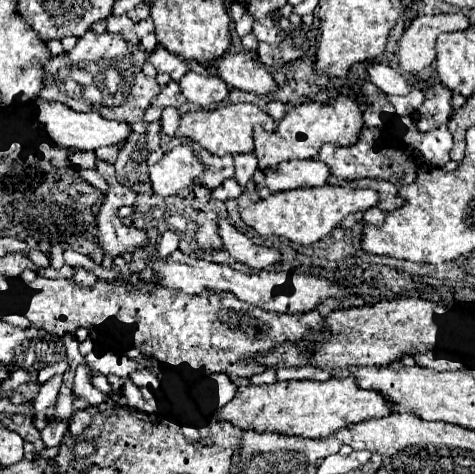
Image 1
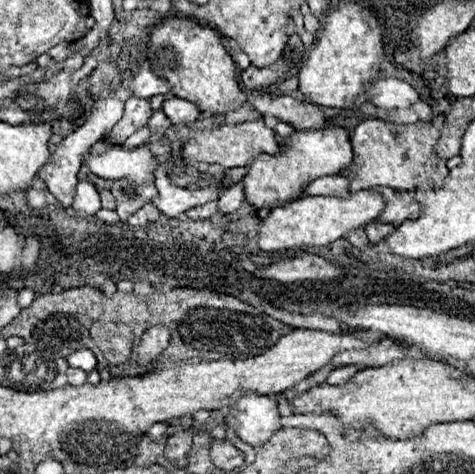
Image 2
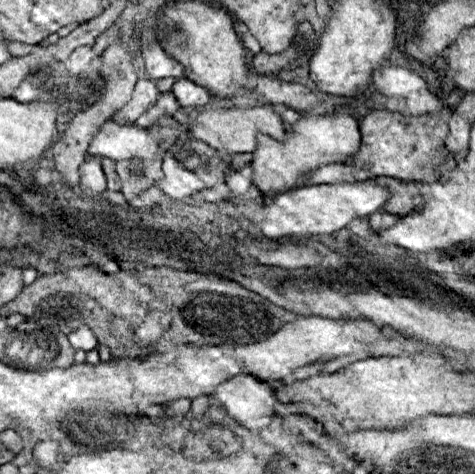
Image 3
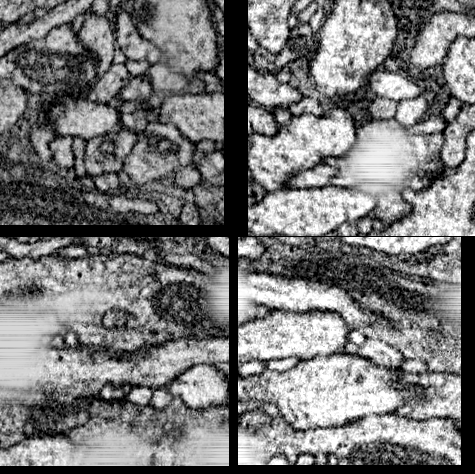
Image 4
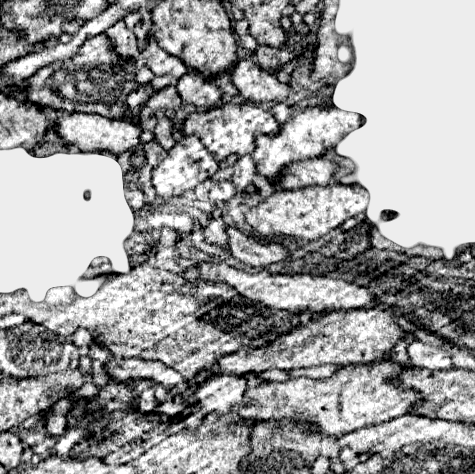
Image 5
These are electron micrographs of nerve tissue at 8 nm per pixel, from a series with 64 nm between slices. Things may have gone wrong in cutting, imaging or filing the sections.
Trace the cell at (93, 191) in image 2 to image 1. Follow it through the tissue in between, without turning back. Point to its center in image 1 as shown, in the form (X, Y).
(85, 160)

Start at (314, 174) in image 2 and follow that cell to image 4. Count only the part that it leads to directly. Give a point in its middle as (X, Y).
(304, 141)

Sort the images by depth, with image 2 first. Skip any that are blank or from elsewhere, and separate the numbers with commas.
2, 3, 4, 5, 1

